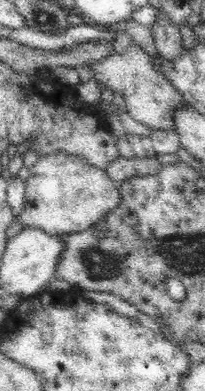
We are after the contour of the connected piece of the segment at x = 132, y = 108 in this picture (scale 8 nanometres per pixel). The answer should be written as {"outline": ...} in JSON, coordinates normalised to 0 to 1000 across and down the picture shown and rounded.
{"outline":[[[649,102],[615,128],[517,143],[507,153],[488,153],[488,159],[449,159],[449,164],[429,164],[429,169],[454,187],[449,202],[468,205],[483,225],[502,217],[541,225],[556,238],[600,243],[620,261],[620,269],[605,271],[615,284],[624,284],[663,309],[707,317],[717,325],[746,327],[751,332],[849,335],[844,289],[863,284],[888,266],[922,266],[912,263],[912,256],[893,253],[888,238],[873,235],[795,189],[780,189],[756,179],[737,164],[732,143],[722,143],[717,136]]]}

